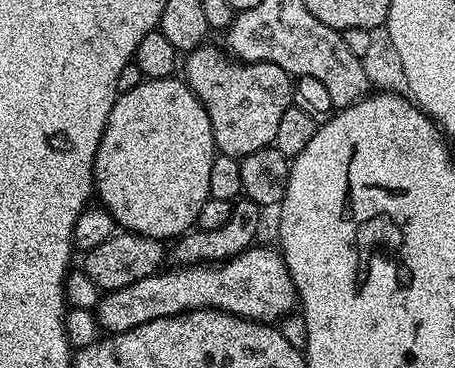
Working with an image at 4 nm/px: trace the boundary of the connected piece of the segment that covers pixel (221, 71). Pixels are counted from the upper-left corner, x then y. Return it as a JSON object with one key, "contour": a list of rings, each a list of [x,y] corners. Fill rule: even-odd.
{"contour":[[[206,43],[188,54],[183,61],[183,80],[203,103],[207,119],[211,119],[217,153],[240,159],[251,155],[251,151],[272,146],[283,111],[293,104],[295,81],[275,63],[238,61],[218,49]]]}

